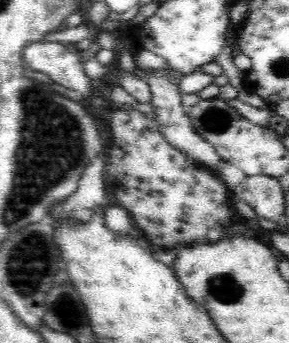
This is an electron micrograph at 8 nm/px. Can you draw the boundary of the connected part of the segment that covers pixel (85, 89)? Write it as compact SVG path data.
M35 42L23 48L23 60L51 80L73 92L81 98L92 96L91 79L83 71L83 59L79 52L71 52L63 43Z

